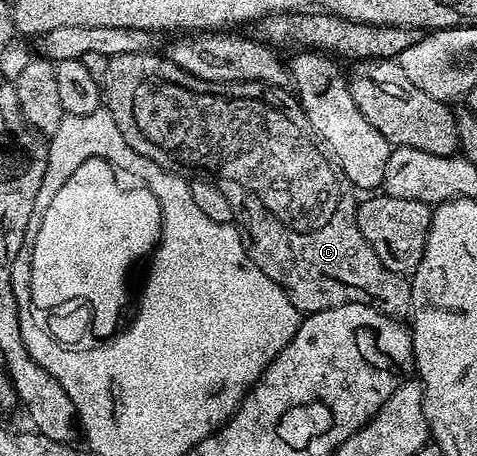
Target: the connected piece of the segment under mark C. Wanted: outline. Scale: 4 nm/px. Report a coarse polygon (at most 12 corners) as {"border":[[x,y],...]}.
{"border":[[118,54],[138,154],[216,184],[302,314],[407,317],[291,91]]}

